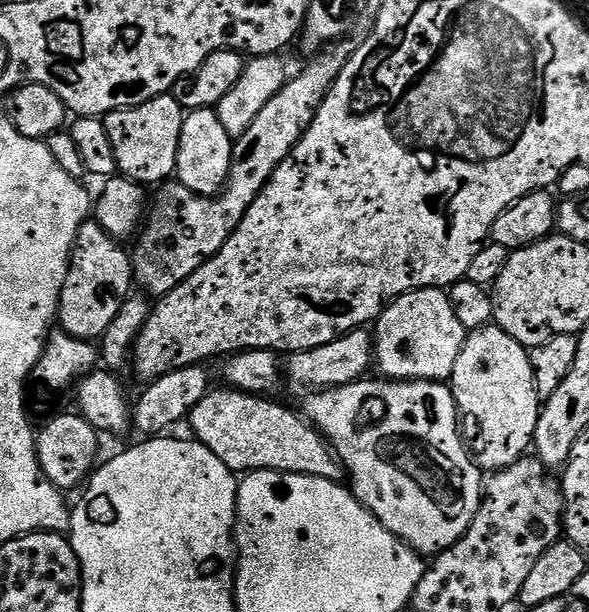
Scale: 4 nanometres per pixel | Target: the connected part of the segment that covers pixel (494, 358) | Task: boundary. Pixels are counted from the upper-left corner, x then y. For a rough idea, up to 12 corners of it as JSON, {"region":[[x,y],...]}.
{"region":[[470,332],[449,386],[479,426],[477,462],[532,450],[541,400],[528,348]]}

